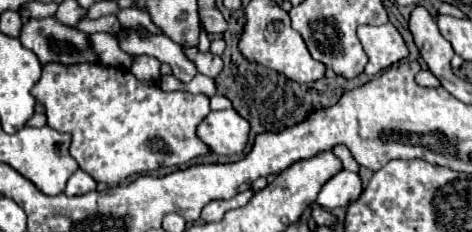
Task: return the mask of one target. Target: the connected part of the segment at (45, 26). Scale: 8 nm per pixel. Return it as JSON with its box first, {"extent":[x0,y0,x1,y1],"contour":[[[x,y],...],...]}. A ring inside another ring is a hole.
{"extent":[18,16,98,66],"contour":[[[54,16],[40,18],[40,20],[28,20],[26,24],[22,24],[18,40],[28,50],[32,50],[42,64],[58,62],[58,64],[64,64],[64,66],[74,66],[74,64],[82,64],[82,62],[86,62],[86,64],[98,62],[98,56],[96,56],[96,52],[90,46],[88,34],[84,34],[84,32],[72,28],[72,26],[66,26],[66,24],[58,22]]]}

